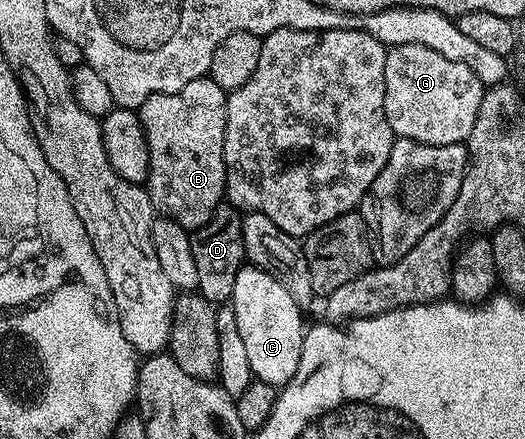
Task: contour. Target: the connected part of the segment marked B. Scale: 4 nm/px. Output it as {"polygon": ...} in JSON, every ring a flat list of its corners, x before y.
{"polygon":[[211,76,190,80,186,88,173,94,152,94,139,108,140,123,150,152,150,172,146,189,152,205,165,218,172,218,179,226,195,232,212,219,217,206,225,197,224,188,224,133,228,94]]}

